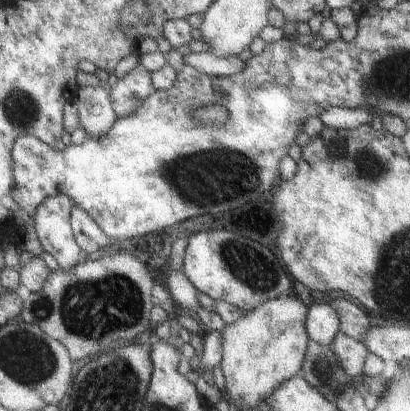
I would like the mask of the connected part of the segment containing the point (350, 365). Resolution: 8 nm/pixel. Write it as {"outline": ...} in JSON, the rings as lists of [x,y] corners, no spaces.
{"outline":[[[339,332],[331,342],[331,349],[338,357],[342,370],[350,379],[362,374],[362,367],[369,353],[362,341]]]}

